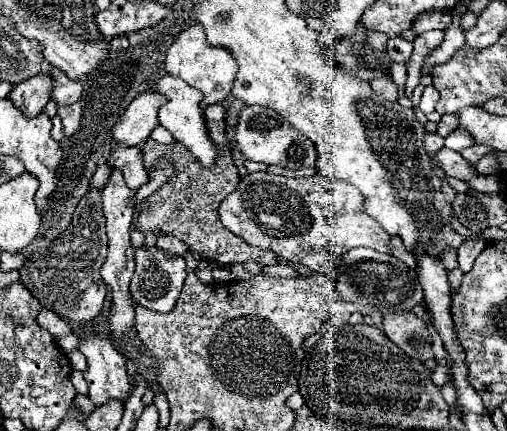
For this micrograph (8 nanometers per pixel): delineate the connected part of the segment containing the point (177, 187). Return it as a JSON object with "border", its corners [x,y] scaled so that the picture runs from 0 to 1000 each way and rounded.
{"border":[[[436,239],[404,253],[412,313],[416,313],[420,332],[428,332],[428,346],[432,346],[432,378],[424,378],[424,387],[416,397],[396,387],[396,378],[385,360],[377,350],[369,350],[357,332],[321,336],[321,332],[294,323],[282,336],[290,397],[298,397],[298,387],[306,383],[306,369],[325,364],[345,378],[345,415],[333,415],[314,443],[306,443],[298,457],[290,457],[294,485],[278,485],[270,494],[270,517],[274,517],[270,527],[282,541],[290,541],[290,536],[337,541],[337,545],[353,550],[357,559],[365,559],[373,568],[373,578],[393,582],[400,601],[424,606],[432,615],[464,615],[464,610],[483,610],[483,606],[542,615],[542,610],[550,610],[550,601],[538,582],[511,582],[511,573],[499,573],[483,555],[448,536],[428,499],[440,462],[467,439],[467,429],[460,429],[460,392],[467,392],[467,387],[460,378],[452,323],[444,313],[444,271],[448,271],[448,253]]]}

